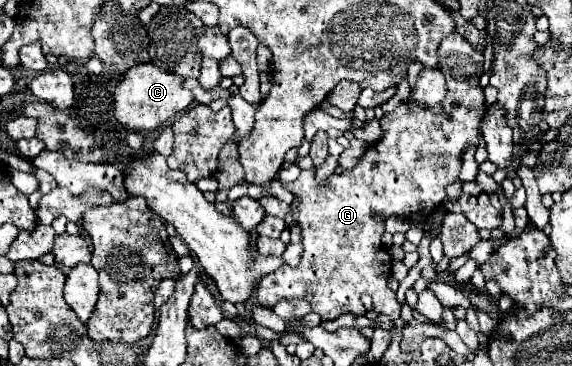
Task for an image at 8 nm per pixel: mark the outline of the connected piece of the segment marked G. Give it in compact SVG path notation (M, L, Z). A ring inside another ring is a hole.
M459 33L445 37L437 53L439 69L447 79L447 95L439 105L423 108L411 101L399 105L395 111L383 115L383 139L377 145L371 145L353 169L347 169L341 175L329 175L323 187L315 183L315 169L301 171L299 179L287 185L287 189L301 199L297 223L301 227L305 249L297 267L283 265L279 267L279 271L273 271L259 281L257 299L261 305L275 305L279 299L305 299L311 305L311 311L319 313L325 321L335 319L343 313L365 315L361 295L369 293L373 299L373 309L377 313L389 315L391 321L399 319L401 305L397 303L395 293L387 287L387 277L391 275L391 257L381 245L383 219L389 215L399 215L409 221L423 221L439 203L447 199L445 187L459 179L461 155L465 145L479 143L479 123L485 113L483 89L479 87L479 75L483 73L483 53L473 49Z

